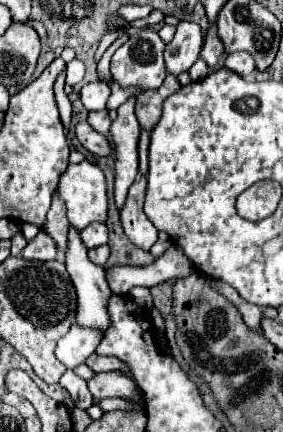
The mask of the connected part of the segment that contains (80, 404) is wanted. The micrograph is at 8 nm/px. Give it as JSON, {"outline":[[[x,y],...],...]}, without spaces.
{"outline":[[[65,370],[59,384],[69,390],[69,394],[71,394],[77,408],[87,410],[89,406],[93,406],[93,396],[91,396],[91,392],[87,388],[87,382],[83,378],[79,378],[73,370]]]}

